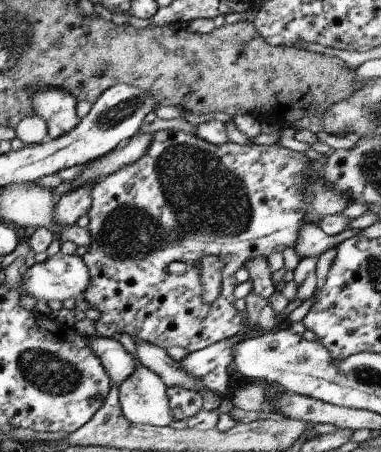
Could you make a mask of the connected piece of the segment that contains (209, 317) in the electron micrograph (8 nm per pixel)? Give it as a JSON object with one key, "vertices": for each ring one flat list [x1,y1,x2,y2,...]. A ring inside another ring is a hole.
{"vertices":[[159,130,151,135,149,146,146,151,132,163,118,168,115,172,102,176,91,189,91,206,87,211,88,224,86,231,89,233,89,244,81,258,87,267,89,275,88,287,81,293,81,298,93,309,100,313,100,317,94,322,95,333,103,338,110,338,114,333,126,333,128,337,135,338,138,342,146,342,155,345,161,350,168,348,187,349,188,353,202,349,214,342,236,336,246,329,238,312,234,308,232,292,235,286,233,273,252,256,265,257,272,251,282,251,285,247,292,248,297,236,297,231,304,222,312,222,317,225,319,217,326,214,339,214,342,209,348,206,349,197,339,190,332,190,325,185,321,173,316,178,307,179,303,171,309,166,310,161,299,152,281,148,277,143,269,146,246,144,239,145,233,142,226,142,220,145,211,144,201,140,192,133,183,133,177,130],[201,256,216,256,223,261,220,276,220,291,218,297,210,303,201,298,201,279,199,274,199,259],[172,261,185,262,186,270,182,275,174,275,166,270,168,263]]}

